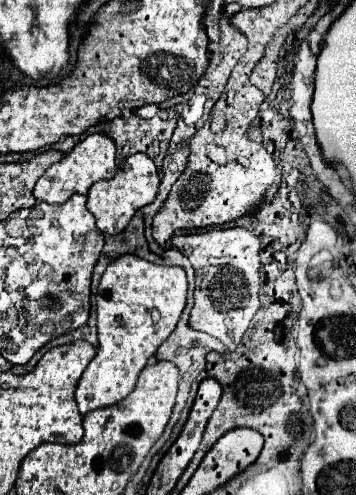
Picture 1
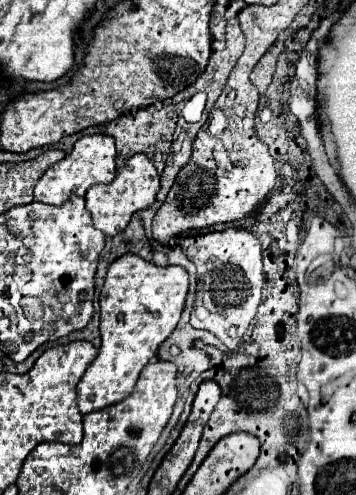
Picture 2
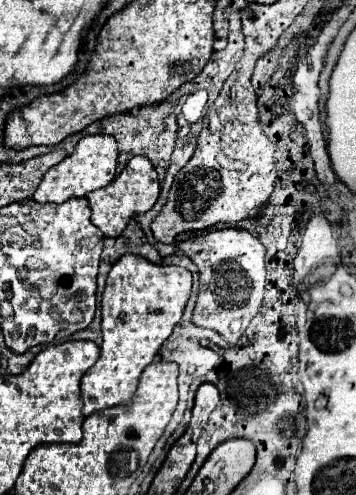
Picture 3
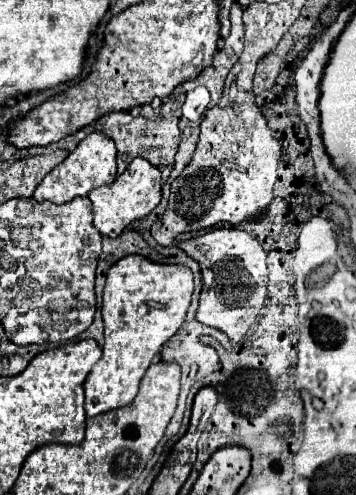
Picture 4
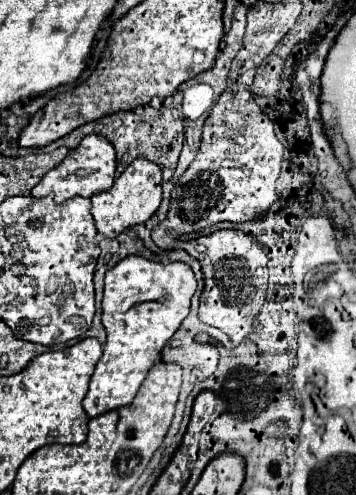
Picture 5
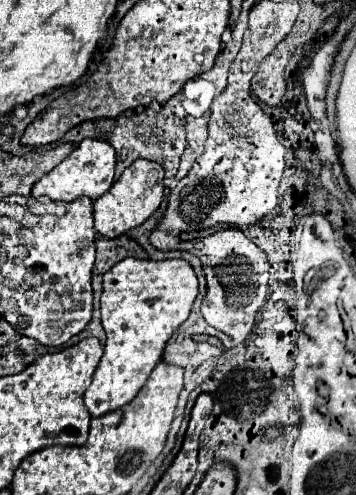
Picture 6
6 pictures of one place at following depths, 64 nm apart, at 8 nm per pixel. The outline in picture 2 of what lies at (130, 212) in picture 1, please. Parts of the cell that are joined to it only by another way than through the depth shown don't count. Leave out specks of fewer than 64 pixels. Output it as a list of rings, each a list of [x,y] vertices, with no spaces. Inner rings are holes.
[[[136,154],[118,170],[116,178],[110,184],[94,184],[86,192],[86,208],[92,214],[94,226],[98,230],[102,230],[106,236],[116,236],[128,226],[134,212],[148,208],[156,200],[158,190],[160,190],[160,176],[154,164],[146,154]]]

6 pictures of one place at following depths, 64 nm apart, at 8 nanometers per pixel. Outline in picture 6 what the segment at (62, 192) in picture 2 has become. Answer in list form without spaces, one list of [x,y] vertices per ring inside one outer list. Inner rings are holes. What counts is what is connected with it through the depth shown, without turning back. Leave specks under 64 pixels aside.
[[[84,138],[72,150],[72,154],[66,160],[62,160],[54,170],[50,170],[46,176],[42,176],[34,184],[32,196],[50,196],[56,202],[72,202],[72,200],[80,198],[80,196],[88,196],[88,198],[96,200],[112,186],[114,168],[116,168],[116,152],[114,152],[114,148],[104,140]]]

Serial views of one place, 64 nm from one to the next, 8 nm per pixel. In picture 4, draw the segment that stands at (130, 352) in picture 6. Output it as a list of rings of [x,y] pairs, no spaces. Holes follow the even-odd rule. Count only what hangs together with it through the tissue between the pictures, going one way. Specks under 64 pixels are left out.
[[[124,256],[106,276],[102,296],[104,346],[102,358],[84,380],[86,416],[128,406],[138,394],[138,384],[160,348],[184,322],[194,290],[192,270],[182,264],[154,264],[144,256]]]

